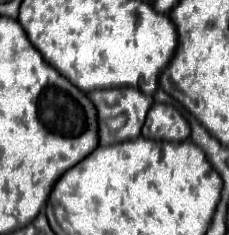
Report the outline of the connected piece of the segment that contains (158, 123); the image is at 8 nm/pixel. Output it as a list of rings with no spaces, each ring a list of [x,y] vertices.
[[[154,104],[148,112],[142,136],[150,140],[184,142],[188,140],[188,122],[176,108],[166,104]]]

